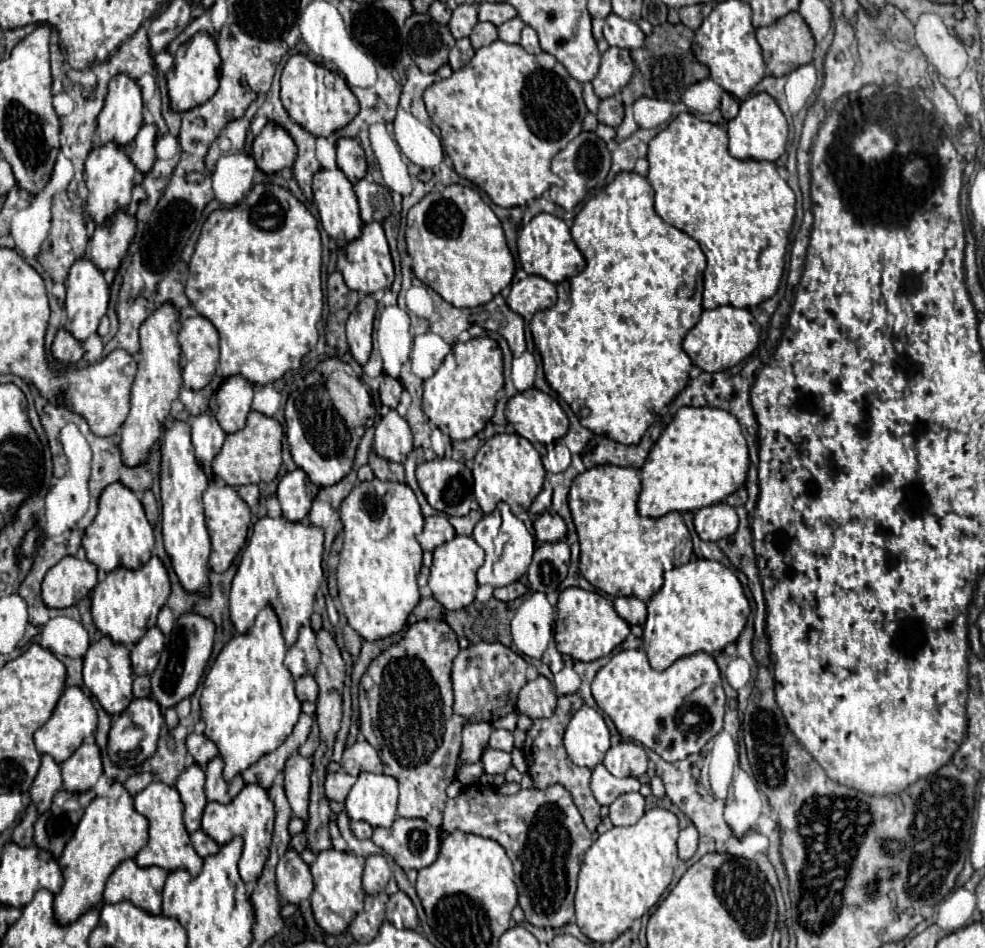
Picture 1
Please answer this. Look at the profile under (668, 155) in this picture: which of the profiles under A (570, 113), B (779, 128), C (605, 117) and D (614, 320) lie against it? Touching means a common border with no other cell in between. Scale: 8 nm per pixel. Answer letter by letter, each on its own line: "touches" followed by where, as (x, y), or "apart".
A: apart
B: touches (739, 158)
C: apart
D: touches (681, 231)

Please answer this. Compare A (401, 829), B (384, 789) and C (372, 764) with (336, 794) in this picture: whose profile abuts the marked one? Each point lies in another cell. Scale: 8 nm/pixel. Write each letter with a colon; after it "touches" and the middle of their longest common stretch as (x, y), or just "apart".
A: apart
B: touches (350, 789)
C: touches (348, 773)

